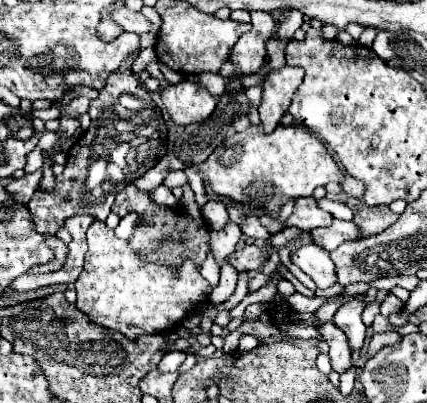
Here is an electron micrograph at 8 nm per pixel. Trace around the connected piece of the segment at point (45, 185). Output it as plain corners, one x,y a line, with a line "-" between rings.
56,144
52,150
42,150
42,156
46,156
46,162
44,162
44,166
42,166
42,180
40,180
40,186
38,186
38,190
42,190
42,192
52,192
52,190
54,190
56,176
54,176
54,172
52,172
52,166
54,166
52,156
58,154
58,152
60,152
60,146
58,146
58,144

